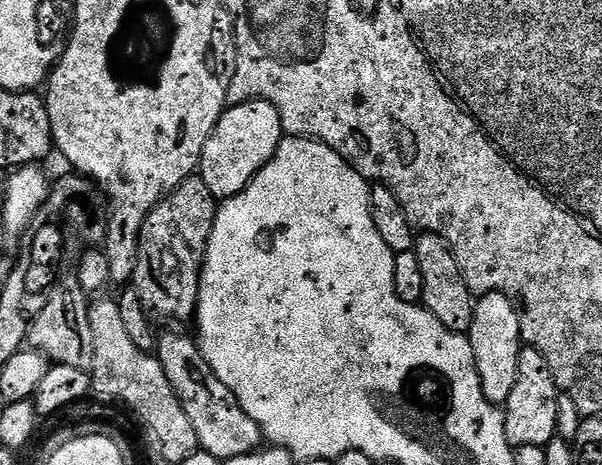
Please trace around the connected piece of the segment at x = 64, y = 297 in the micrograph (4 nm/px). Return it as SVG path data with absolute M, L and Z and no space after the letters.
M76 276L58 280L51 292L46 296L39 315L29 322L28 348L36 349L45 354L50 362L79 367L86 371L93 368L95 347L91 347L91 323L89 322L89 301L83 287L77 282Z

